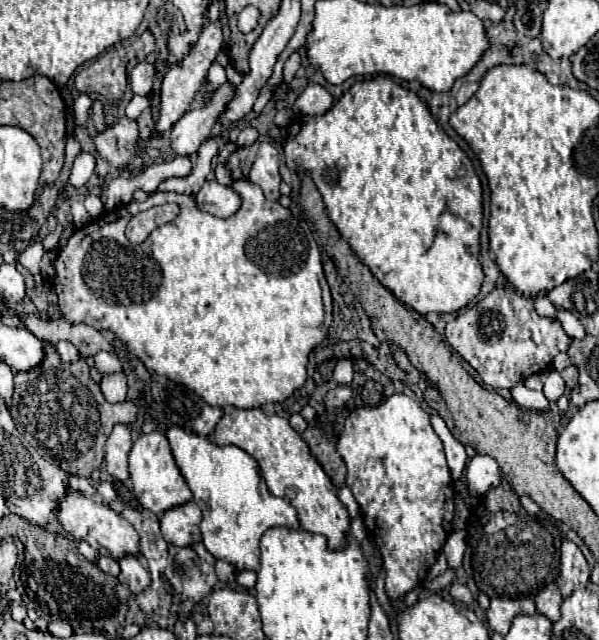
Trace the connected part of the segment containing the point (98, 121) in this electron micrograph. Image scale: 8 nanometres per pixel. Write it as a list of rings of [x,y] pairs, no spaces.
[[[95,100],[93,108],[91,108],[91,118],[93,118],[93,124],[95,124],[97,130],[107,128],[107,126],[105,126],[105,110],[103,110],[103,104],[101,104],[99,100]]]

